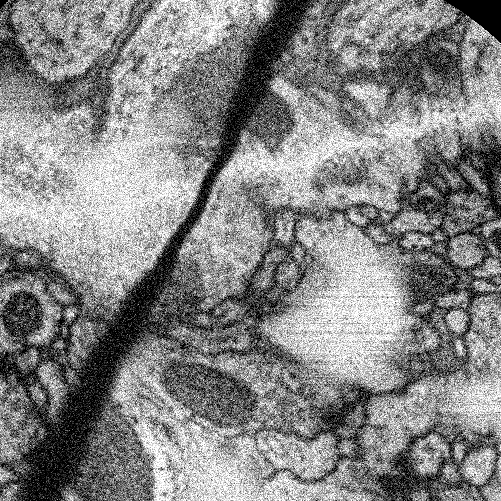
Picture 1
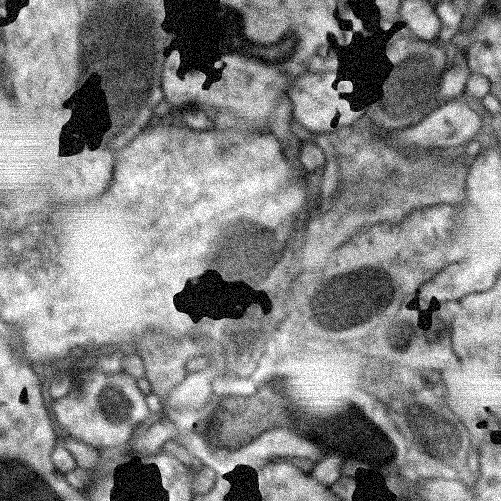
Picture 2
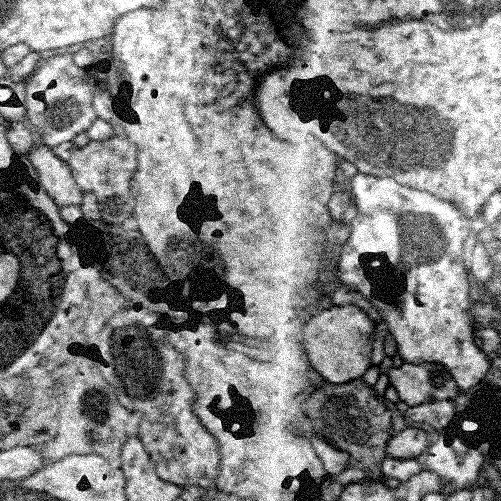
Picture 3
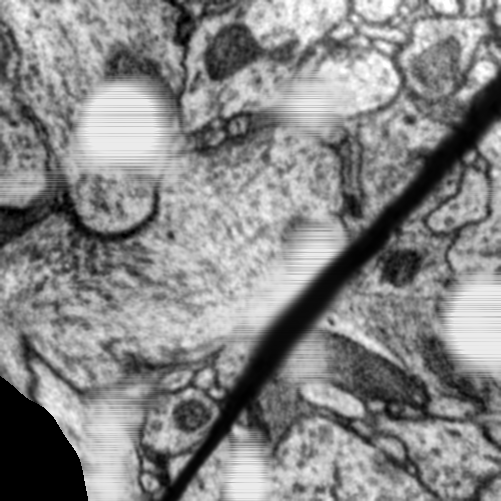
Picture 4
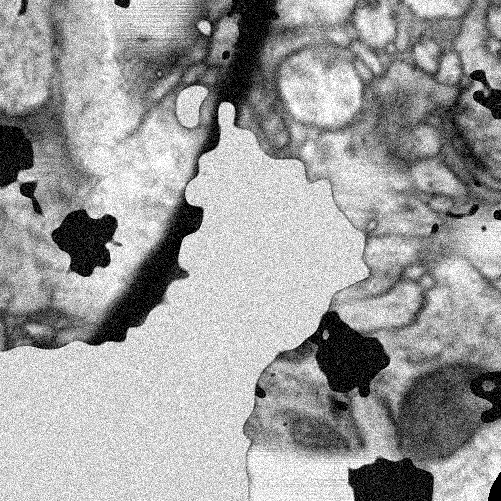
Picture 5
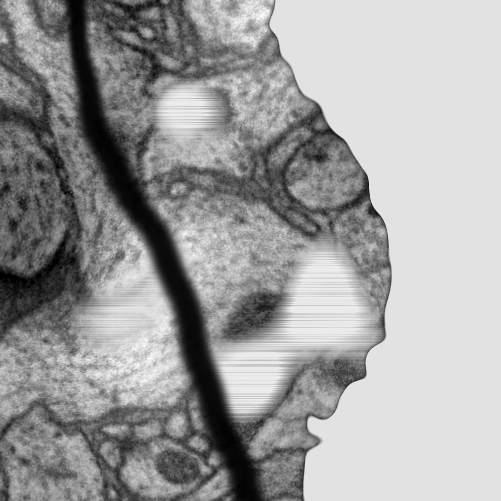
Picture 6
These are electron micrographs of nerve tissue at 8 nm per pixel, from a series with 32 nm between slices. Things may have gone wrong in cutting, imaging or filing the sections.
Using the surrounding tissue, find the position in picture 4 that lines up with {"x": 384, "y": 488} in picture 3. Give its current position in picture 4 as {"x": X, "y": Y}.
{"x": 498, "y": 11}

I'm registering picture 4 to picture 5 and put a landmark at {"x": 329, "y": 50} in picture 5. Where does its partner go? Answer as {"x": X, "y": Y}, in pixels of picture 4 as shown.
{"x": 344, "y": 47}

